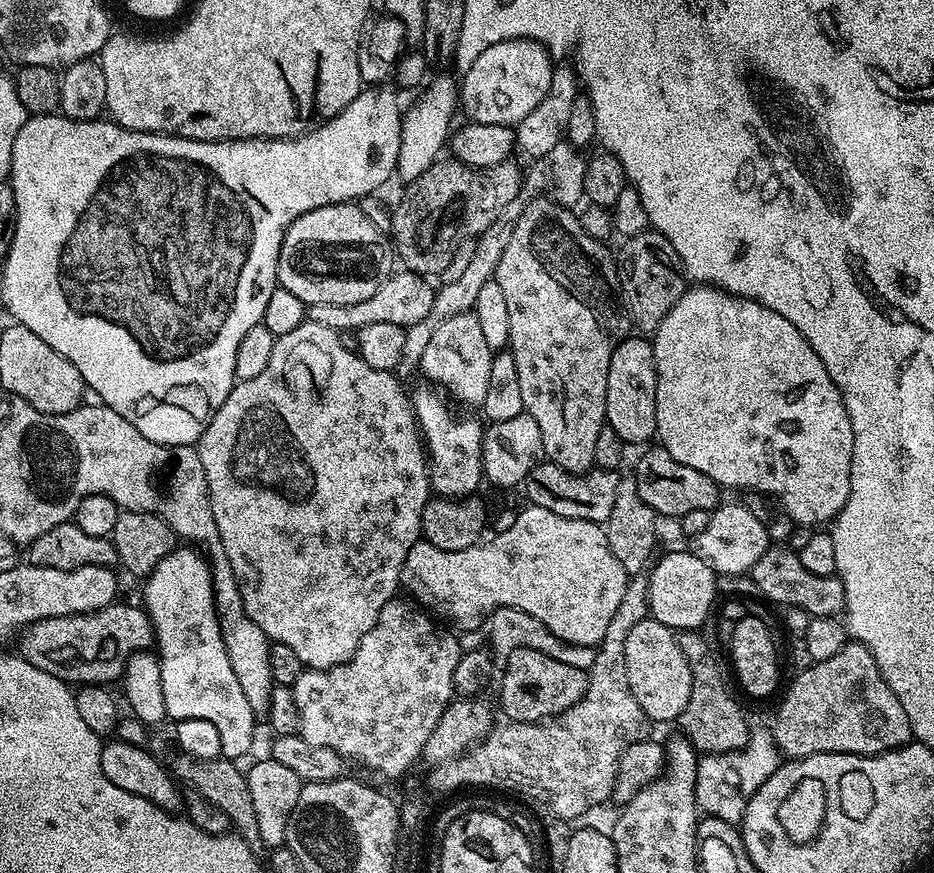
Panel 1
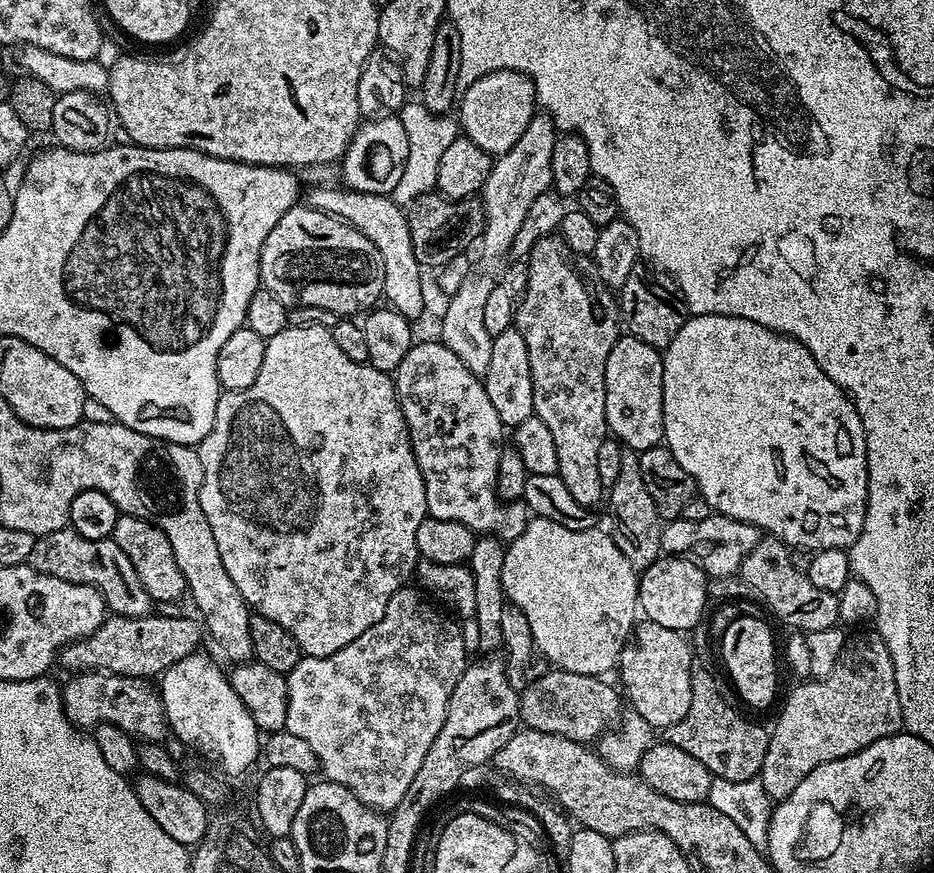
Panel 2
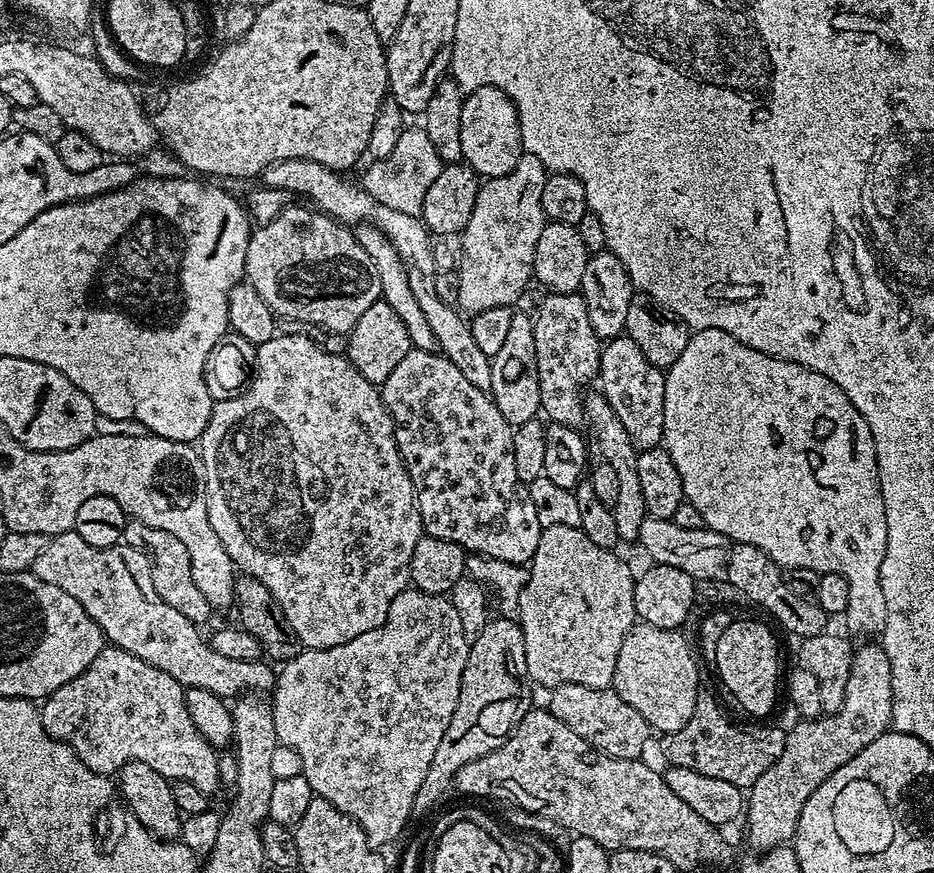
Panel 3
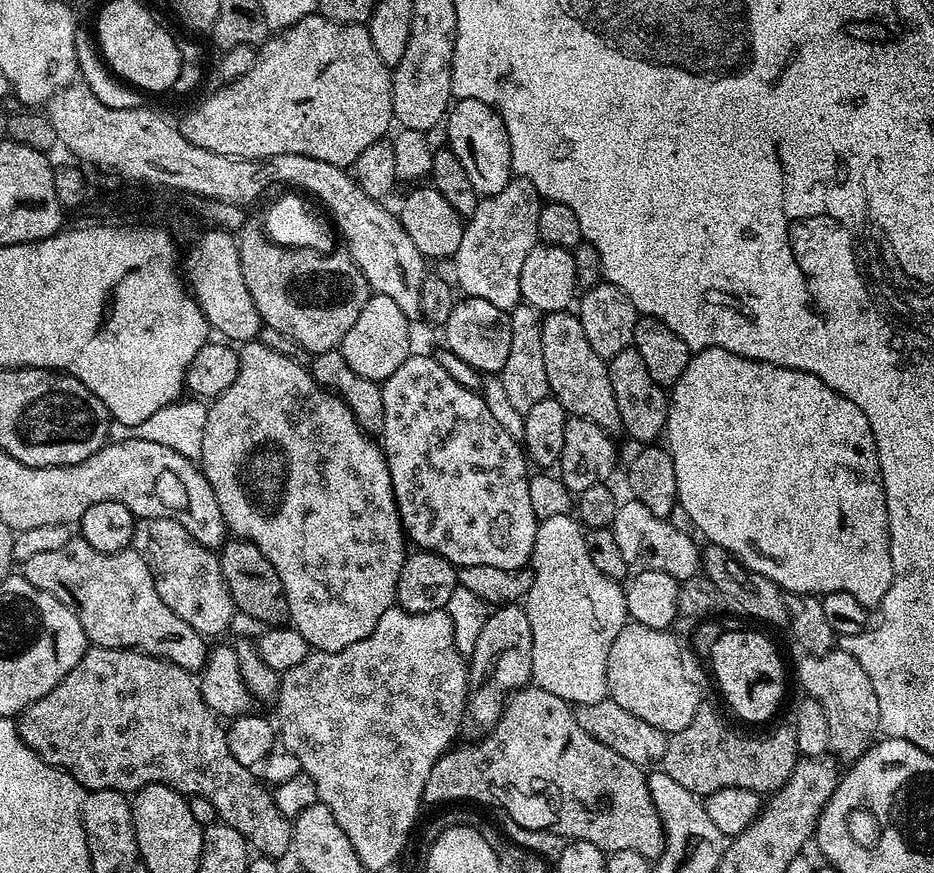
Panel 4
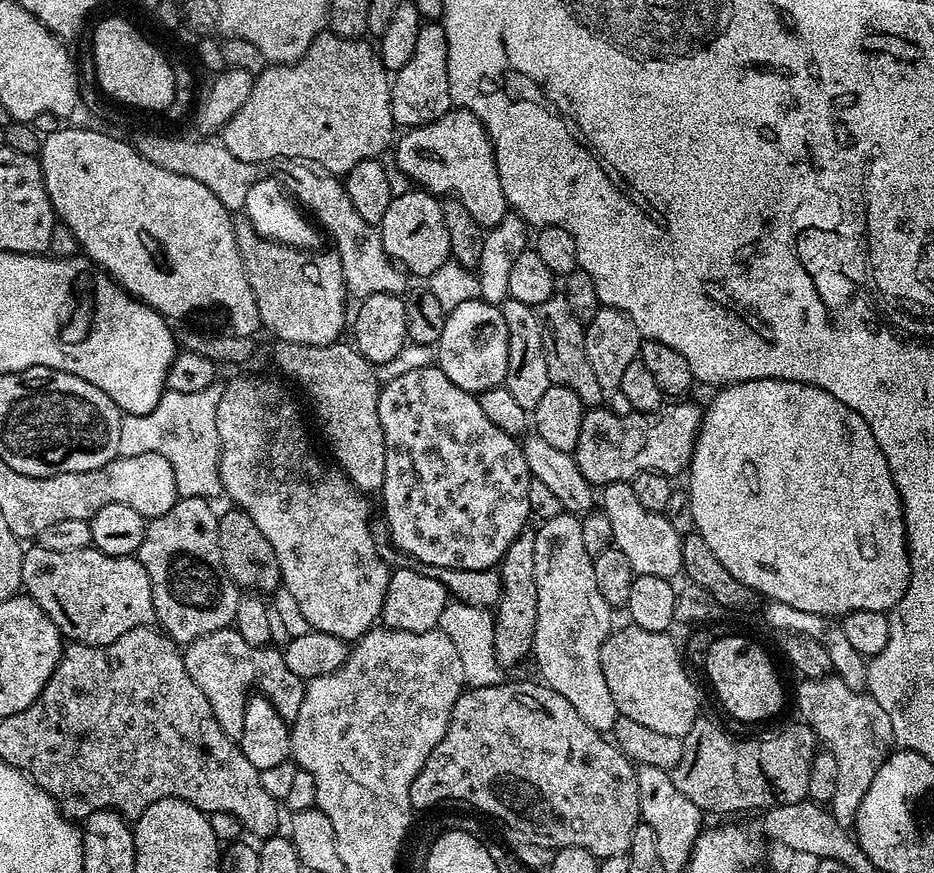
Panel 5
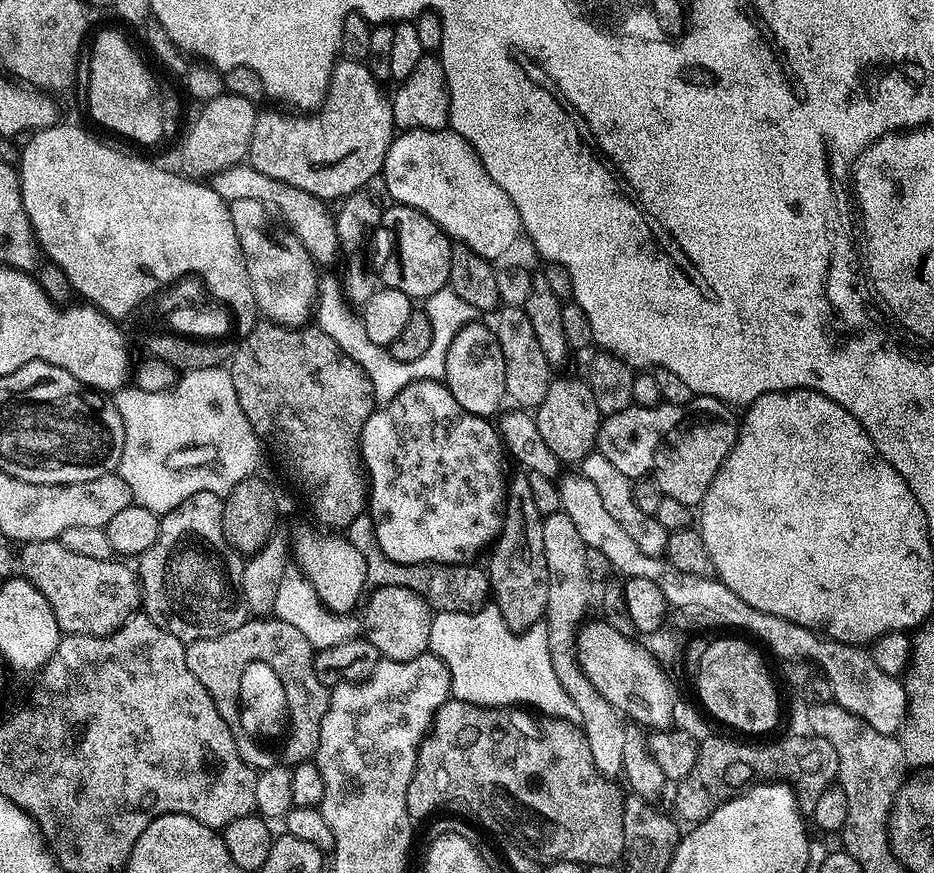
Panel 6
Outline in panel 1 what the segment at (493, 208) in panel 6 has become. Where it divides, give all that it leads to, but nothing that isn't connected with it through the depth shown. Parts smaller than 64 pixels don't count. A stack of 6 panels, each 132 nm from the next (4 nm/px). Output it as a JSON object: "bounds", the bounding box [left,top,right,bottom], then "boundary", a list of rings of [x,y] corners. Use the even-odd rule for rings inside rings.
{"bounds":[458,40,554,126],"boundary":[[[507,40],[478,52],[478,59],[467,65],[468,73],[458,84],[458,104],[473,124],[515,126],[546,98],[554,67],[548,49],[537,40]]]}

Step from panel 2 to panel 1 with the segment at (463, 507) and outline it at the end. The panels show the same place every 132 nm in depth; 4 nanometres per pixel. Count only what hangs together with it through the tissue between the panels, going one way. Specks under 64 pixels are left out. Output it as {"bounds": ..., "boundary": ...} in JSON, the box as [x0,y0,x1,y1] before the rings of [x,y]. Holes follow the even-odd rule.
{"bounds":[411,387,485,498],"boundary":[[[431,387],[411,393],[412,410],[426,449],[430,465],[430,488],[440,498],[468,498],[476,492],[484,480],[482,466],[482,442],[485,425],[472,416],[460,416],[455,420],[448,408],[431,392]]]}

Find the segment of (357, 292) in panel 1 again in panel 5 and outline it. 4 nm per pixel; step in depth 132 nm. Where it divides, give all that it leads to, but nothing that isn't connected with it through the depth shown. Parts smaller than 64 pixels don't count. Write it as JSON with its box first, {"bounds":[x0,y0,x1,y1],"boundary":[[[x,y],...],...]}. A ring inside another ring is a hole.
{"bounds":[232,218,350,358],"boundary":[[[247,218],[233,219],[232,225],[242,258],[242,266],[246,270],[246,278],[250,282],[250,290],[258,302],[261,325],[265,329],[269,328],[278,339],[285,340],[290,347],[305,352],[308,358],[320,356],[326,347],[341,347],[344,344],[344,336],[340,331],[343,328],[345,331],[346,328],[344,303],[350,300],[350,293],[344,282],[340,255],[335,250],[328,250],[328,252],[305,250],[268,240],[252,228],[252,224]]]}

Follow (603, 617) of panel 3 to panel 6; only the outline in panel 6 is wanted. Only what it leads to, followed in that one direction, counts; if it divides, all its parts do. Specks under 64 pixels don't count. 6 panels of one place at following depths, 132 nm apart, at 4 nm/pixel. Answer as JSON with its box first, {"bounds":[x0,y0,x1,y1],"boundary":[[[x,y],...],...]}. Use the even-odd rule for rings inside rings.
{"bounds":[543,511,629,778],"boundary":[[[558,511],[543,517],[543,545],[545,547],[546,570],[549,574],[549,600],[546,613],[548,629],[548,649],[550,662],[554,666],[554,674],[558,674],[558,682],[562,682],[562,690],[570,694],[570,702],[580,715],[578,724],[584,737],[590,742],[590,754],[594,754],[596,771],[601,775],[616,778],[623,773],[624,759],[622,750],[626,746],[629,733],[624,729],[625,717],[594,686],[590,686],[590,678],[582,674],[582,666],[576,657],[576,633],[585,623],[588,612],[588,588],[590,581],[586,572],[586,548],[579,536],[574,522],[566,518],[564,512]]]}

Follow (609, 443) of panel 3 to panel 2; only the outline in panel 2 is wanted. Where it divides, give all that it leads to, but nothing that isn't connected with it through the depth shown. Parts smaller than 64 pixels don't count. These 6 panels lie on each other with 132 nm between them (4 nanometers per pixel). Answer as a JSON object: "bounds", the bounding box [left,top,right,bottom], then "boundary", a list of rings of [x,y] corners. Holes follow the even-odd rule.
{"bounds":[607,450,664,570],"boundary":[[[629,450],[622,452],[622,468],[612,487],[607,489],[607,504],[612,511],[610,535],[618,550],[626,554],[626,562],[630,562],[630,566],[634,569],[643,570],[660,559],[662,555],[660,543],[664,530],[658,510],[654,507],[654,498],[650,498],[646,490],[646,482],[642,482],[640,458],[637,453]]]}

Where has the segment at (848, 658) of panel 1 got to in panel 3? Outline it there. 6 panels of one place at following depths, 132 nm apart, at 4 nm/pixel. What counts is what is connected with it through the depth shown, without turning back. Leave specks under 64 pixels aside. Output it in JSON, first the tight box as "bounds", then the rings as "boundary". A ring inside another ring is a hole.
{"bounds":[746,642,892,850],"boundary":[[[864,642],[852,653],[850,662],[850,678],[846,680],[846,698],[842,706],[831,714],[821,714],[815,718],[804,718],[791,729],[787,729],[782,754],[778,754],[778,762],[758,778],[751,788],[746,792],[746,820],[748,816],[748,840],[756,850],[767,850],[777,848],[780,844],[788,844],[792,837],[796,835],[798,818],[802,818],[802,806],[806,806],[806,798],[834,774],[850,758],[862,754],[874,738],[881,736],[883,732],[892,728],[892,675],[890,674],[890,658],[886,658],[886,650],[883,643]]]}

